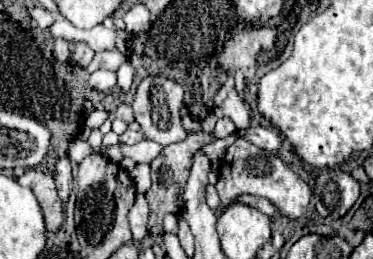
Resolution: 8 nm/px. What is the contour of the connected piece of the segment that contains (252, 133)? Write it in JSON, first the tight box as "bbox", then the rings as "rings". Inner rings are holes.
{"bbox":[236,126,280,152],"rings":[[[250,126],[246,130],[236,130],[236,136],[238,138],[244,138],[252,144],[256,144],[258,148],[262,150],[268,150],[268,152],[276,152],[280,148],[280,136],[272,130],[272,128],[262,128],[262,126]]]}

